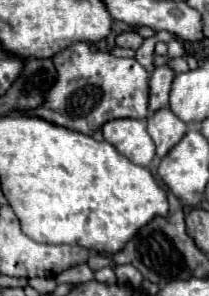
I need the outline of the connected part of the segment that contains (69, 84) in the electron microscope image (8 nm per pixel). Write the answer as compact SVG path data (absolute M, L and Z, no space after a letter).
M73 43L53 55L53 65L57 69L55 87L45 95L45 103L35 111L25 111L27 115L79 133L91 133L95 127L103 127L113 119L147 119L151 73L135 59L119 59L109 51L95 51L87 43Z

